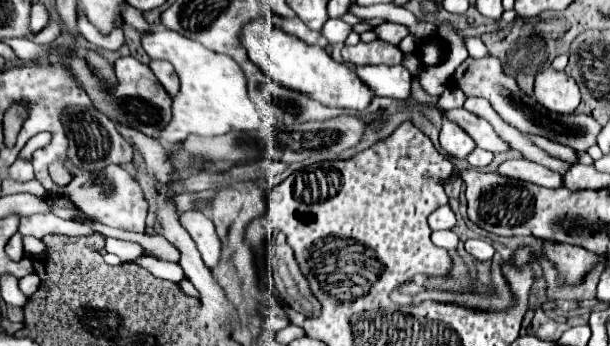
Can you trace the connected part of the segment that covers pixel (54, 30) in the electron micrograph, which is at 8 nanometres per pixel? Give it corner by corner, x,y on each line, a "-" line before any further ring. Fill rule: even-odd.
48,22
48,26
42,28
38,34
34,34
32,40
34,40
36,44
50,44
50,42
54,42
60,34
62,34
60,24
58,24
58,22

